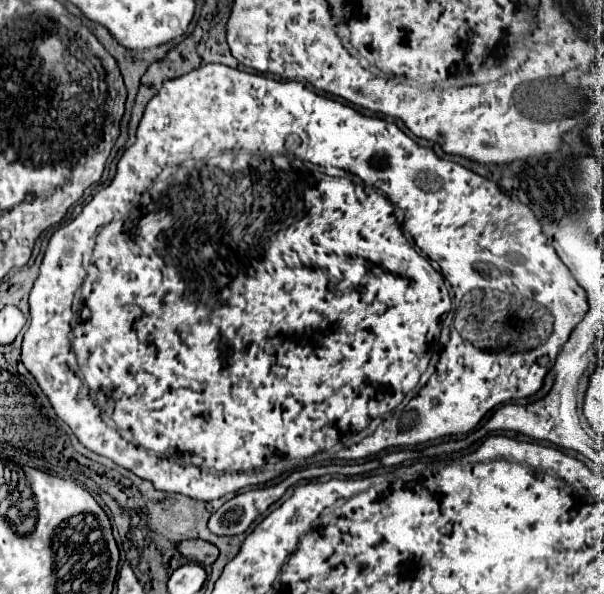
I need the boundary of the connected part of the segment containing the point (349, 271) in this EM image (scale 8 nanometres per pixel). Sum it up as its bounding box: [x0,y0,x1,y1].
[20,65,588,501]

